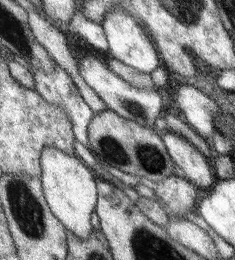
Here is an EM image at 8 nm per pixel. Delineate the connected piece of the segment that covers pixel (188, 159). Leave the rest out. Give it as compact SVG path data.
M167 129L159 134L167 146L172 161L184 171L187 181L193 182L193 185L201 187L201 189L211 187L215 183L209 161L201 155L201 151L197 151L189 141L185 141L183 137L179 137L173 131Z

